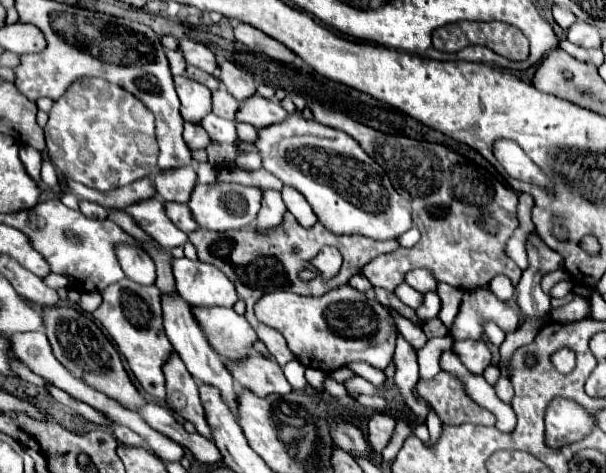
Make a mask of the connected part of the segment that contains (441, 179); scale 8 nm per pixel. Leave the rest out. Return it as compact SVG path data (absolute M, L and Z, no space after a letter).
M311 97L307 99L307 107L319 123L349 133L369 157L379 161L395 185L395 191L411 201L413 221L421 231L421 241L411 249L395 249L371 259L361 271L373 287L393 291L403 283L403 273L413 269L429 269L437 281L459 289L485 285L499 273L511 277L513 283L519 281L521 269L505 253L505 245L517 227L517 193L513 189L445 145L411 139L399 133L381 133L355 121L345 111Z

